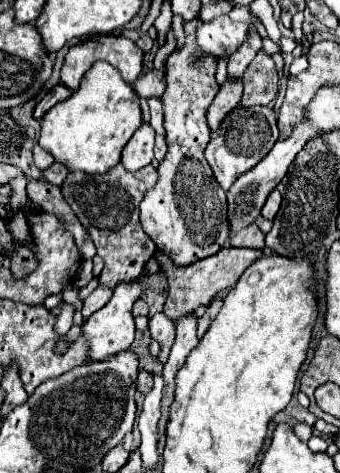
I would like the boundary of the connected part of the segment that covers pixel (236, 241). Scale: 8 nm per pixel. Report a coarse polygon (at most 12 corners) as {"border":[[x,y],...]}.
{"border":[[251,223],[229,237],[231,247],[263,249],[263,231]]}

